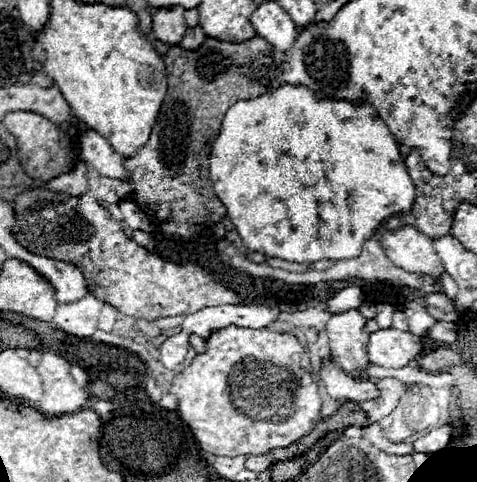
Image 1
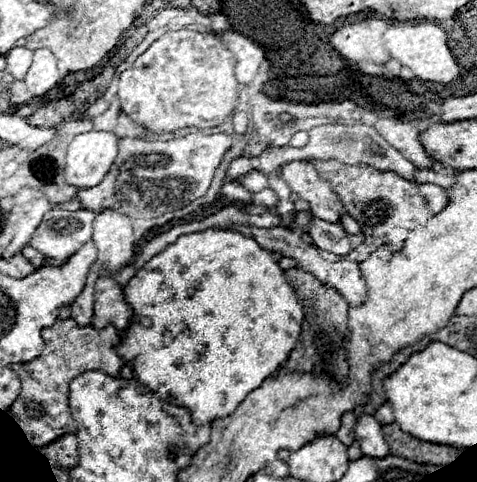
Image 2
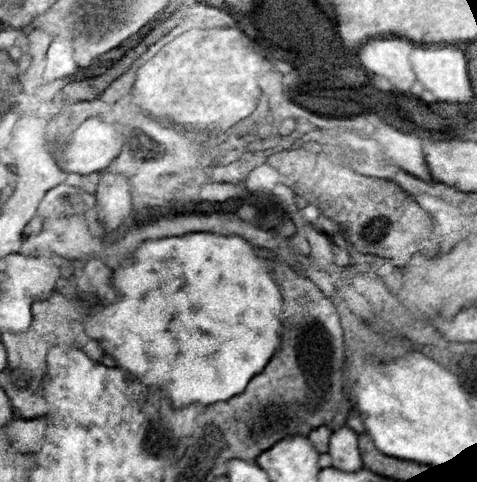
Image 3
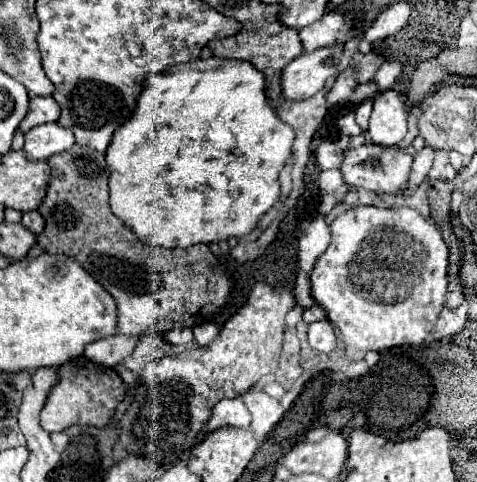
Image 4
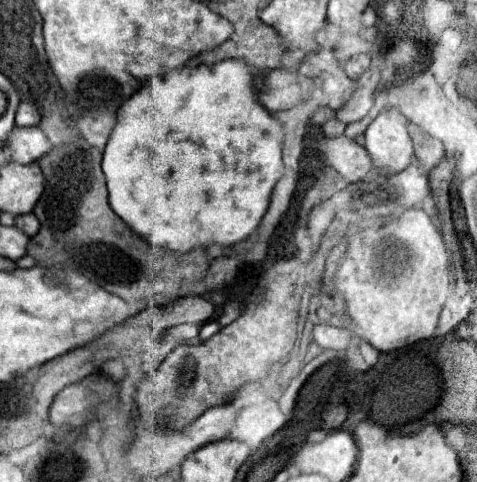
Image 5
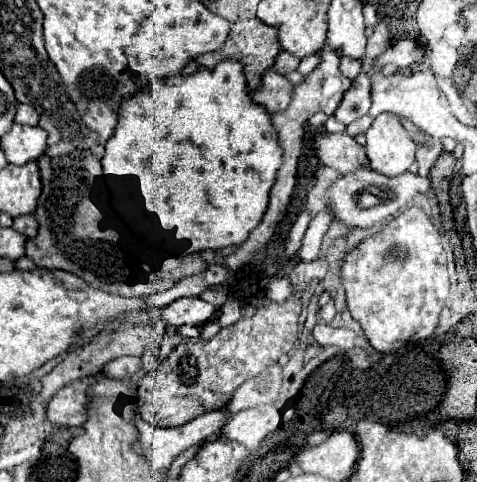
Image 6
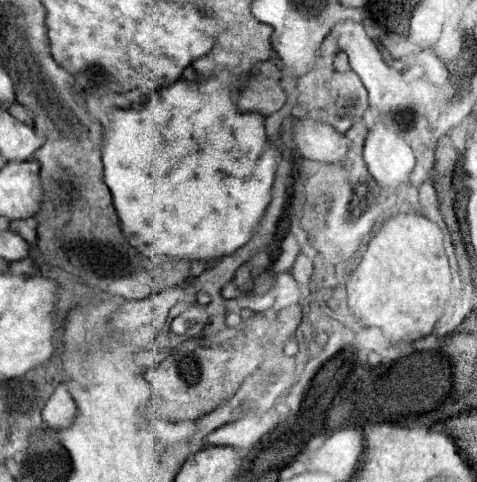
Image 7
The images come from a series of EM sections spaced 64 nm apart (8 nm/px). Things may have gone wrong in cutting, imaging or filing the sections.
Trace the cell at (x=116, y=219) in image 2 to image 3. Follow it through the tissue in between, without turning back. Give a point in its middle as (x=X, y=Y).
(x=113, y=199)

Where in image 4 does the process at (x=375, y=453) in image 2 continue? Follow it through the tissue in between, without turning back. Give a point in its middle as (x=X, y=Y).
(x=13, y=241)

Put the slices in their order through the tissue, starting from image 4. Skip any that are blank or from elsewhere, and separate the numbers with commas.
4, 1, 5, 6, 3, 7, 2

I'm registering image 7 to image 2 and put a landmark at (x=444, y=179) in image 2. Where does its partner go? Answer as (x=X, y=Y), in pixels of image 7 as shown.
(x=180, y=448)

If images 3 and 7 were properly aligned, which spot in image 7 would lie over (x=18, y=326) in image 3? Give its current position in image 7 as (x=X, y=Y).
(x=260, y=6)

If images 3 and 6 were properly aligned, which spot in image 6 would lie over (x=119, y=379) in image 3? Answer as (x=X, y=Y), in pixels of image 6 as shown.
(x=168, y=73)

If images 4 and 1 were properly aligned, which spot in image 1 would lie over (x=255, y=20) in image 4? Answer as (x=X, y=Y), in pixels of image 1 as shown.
(x=454, y=189)

